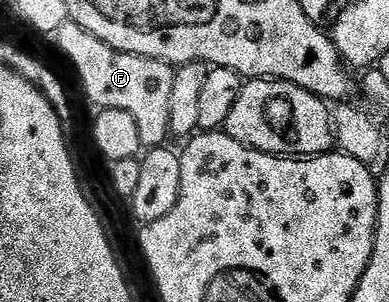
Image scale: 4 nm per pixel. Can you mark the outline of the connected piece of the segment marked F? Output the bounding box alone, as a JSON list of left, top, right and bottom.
[53,18,175,149]

